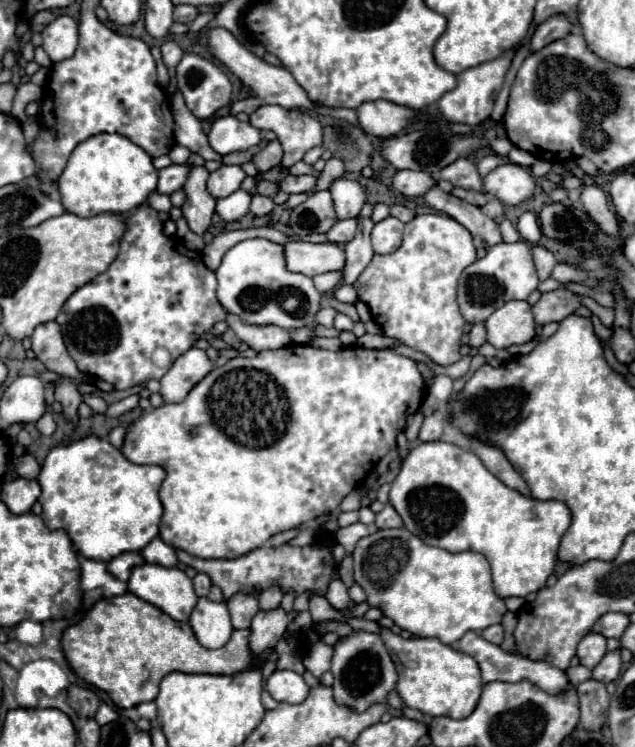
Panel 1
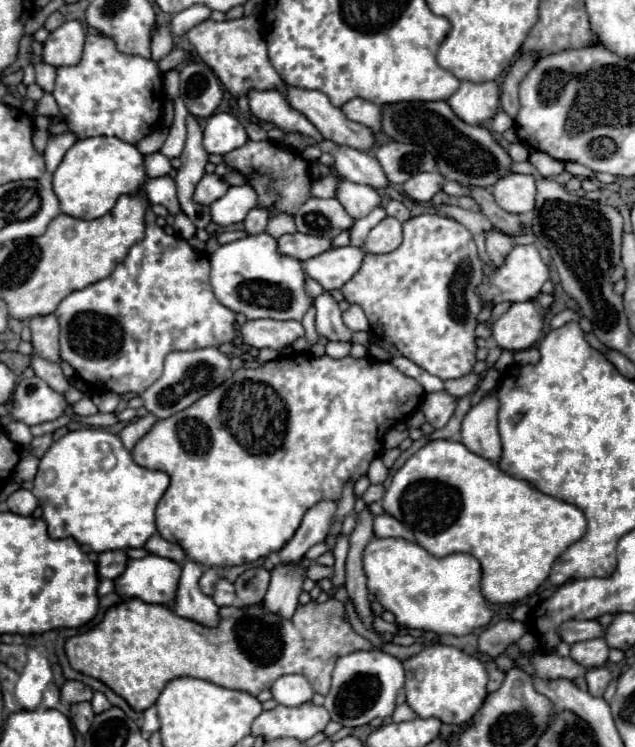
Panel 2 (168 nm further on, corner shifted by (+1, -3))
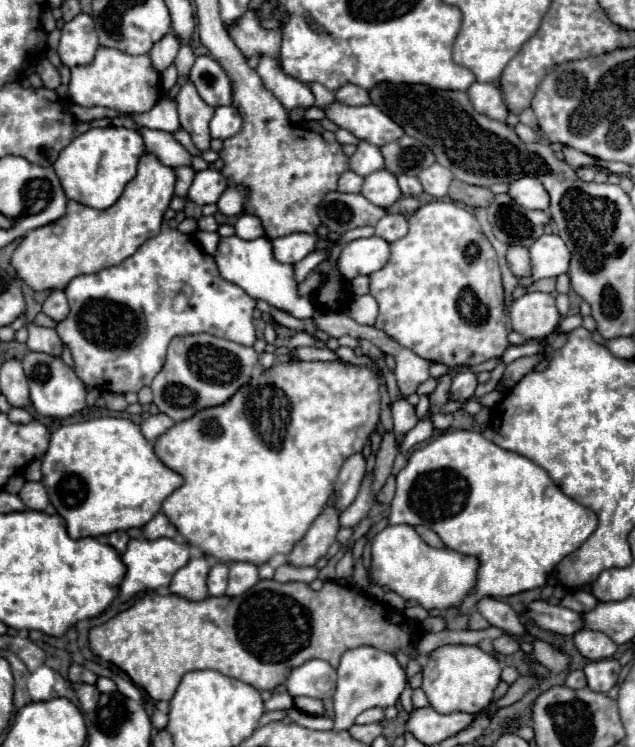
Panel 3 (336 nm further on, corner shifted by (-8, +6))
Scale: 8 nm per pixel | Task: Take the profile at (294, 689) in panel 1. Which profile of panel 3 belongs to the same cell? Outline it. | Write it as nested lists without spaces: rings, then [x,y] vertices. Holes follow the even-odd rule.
[[[310,659],[308,663],[290,671],[286,689],[292,697],[306,695],[316,699],[330,699],[336,689],[336,671],[320,659]]]

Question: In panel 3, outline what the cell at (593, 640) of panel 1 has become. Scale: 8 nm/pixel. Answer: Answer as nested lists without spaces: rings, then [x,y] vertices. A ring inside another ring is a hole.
[[[592,629],[578,631],[574,635],[574,645],[590,661],[608,659],[616,653],[616,643],[608,635],[600,633],[600,631],[592,631]]]

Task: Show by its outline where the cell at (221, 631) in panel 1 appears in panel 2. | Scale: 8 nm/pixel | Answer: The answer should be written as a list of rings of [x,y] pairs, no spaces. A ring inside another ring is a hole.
[[[187,560],[187,564],[183,566],[183,574],[181,574],[171,610],[183,618],[195,620],[211,628],[219,624],[219,606],[199,590],[201,574],[203,572],[199,564],[193,560]]]

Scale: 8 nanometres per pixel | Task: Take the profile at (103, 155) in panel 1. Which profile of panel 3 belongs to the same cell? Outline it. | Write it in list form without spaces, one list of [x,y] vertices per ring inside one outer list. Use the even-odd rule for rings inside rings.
[[[96,127],[74,137],[54,163],[54,171],[68,199],[92,209],[108,209],[122,195],[126,183],[134,179],[138,161],[144,153],[146,149],[140,133],[126,127]]]

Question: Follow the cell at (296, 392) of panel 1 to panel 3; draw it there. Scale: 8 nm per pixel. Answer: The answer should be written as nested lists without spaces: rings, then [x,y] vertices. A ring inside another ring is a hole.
[[[342,359],[312,361],[312,363],[306,363],[306,361],[274,363],[270,369],[262,371],[256,379],[252,379],[250,383],[240,387],[240,391],[236,391],[236,395],[232,395],[232,399],[228,399],[228,403],[222,403],[220,407],[206,407],[204,411],[198,411],[196,415],[192,415],[192,419],[184,419],[184,423],[174,423],[164,435],[160,435],[156,439],[154,451],[166,467],[174,469],[176,473],[180,473],[184,477],[184,485],[178,487],[172,495],[168,495],[164,499],[162,513],[168,515],[168,519],[174,523],[174,527],[186,539],[188,545],[198,547],[204,555],[216,557],[222,563],[248,561],[248,563],[260,565],[260,563],[266,563],[276,553],[288,555],[292,551],[292,547],[304,537],[304,533],[308,531],[312,521],[326,507],[344,459],[348,459],[348,455],[354,455],[356,451],[362,451],[364,445],[370,441],[370,435],[378,429],[378,423],[380,423],[380,387],[386,385],[386,381],[382,379],[382,373],[384,373],[382,369],[344,363]]]

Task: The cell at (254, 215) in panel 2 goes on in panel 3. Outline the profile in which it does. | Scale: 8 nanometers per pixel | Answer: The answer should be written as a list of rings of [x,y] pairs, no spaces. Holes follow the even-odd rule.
[[[250,213],[240,215],[240,219],[234,225],[234,229],[236,229],[236,235],[242,237],[242,239],[256,239],[256,237],[264,235],[260,219],[256,215],[250,215]]]

